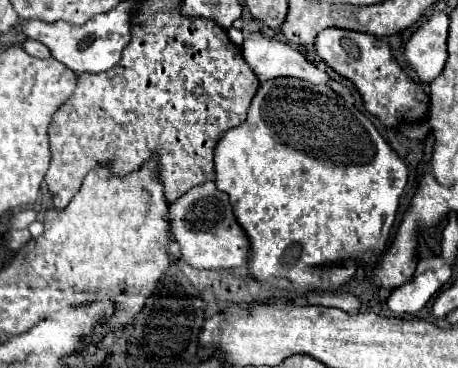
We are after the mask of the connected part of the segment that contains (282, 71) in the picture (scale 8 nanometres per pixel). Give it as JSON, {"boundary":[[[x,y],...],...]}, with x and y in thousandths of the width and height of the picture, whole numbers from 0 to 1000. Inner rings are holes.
{"boundary":[[[566,84],[535,106],[531,155],[566,220],[600,209],[648,209],[679,226],[718,226],[710,193],[697,193],[648,133],[609,106],[583,106],[579,95],[566,95]]]}

